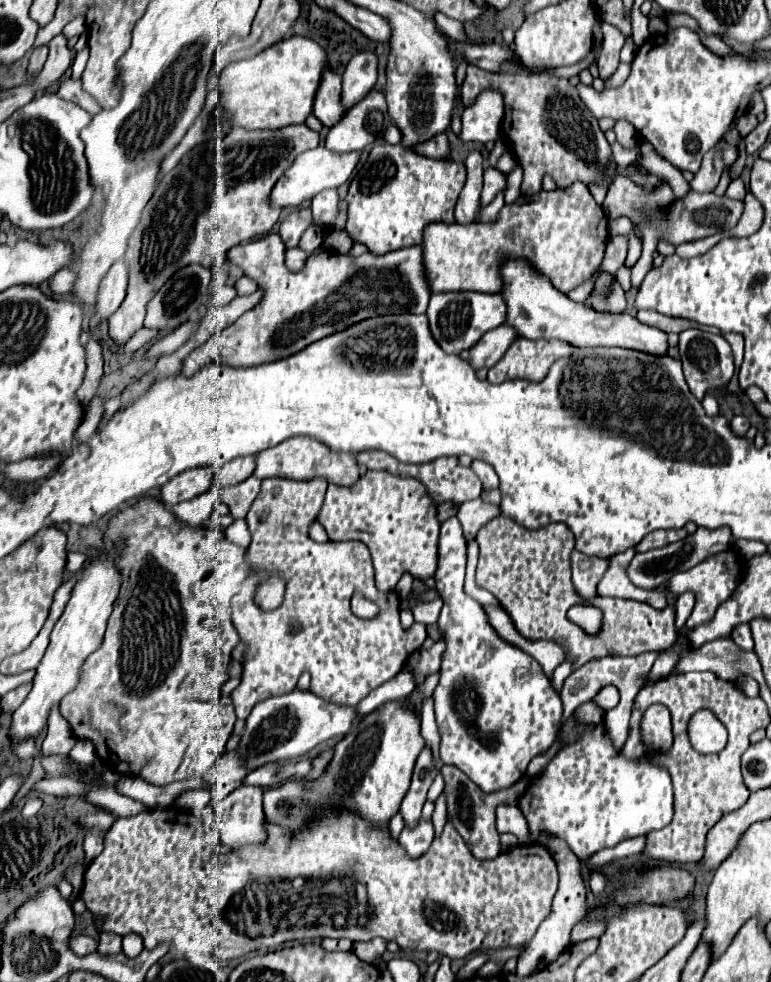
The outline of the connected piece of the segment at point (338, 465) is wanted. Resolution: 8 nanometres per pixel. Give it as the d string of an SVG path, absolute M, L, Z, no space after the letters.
M291 438L283 440L283 444L277 444L275 448L263 450L255 456L255 472L257 478L291 478L291 480L311 480L311 478L325 478L331 484L339 486L351 486L355 480L359 480L359 468L355 464L355 454L333 454L325 444L319 444L319 440L307 440L307 438Z

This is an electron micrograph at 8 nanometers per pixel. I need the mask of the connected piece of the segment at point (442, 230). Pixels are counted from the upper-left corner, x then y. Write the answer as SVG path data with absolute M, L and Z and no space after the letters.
M575 182L565 190L541 190L535 196L521 196L513 204L505 204L493 224L427 224L423 230L423 268L431 292L501 292L501 260L523 256L547 274L561 292L569 292L595 276L593 292L607 294L615 282L613 274L601 270L607 240L609 228L603 208L593 200L587 184Z

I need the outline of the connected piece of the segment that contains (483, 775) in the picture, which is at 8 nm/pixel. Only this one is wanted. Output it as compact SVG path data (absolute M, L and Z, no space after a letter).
M453 516L441 524L439 536L439 564L435 572L437 590L443 598L443 610L437 620L441 640L445 640L445 652L439 670L439 684L433 692L435 716L441 734L441 760L461 768L483 792L497 792L513 786L527 770L529 762L547 752L559 734L563 718L563 702L559 692L551 686L543 668L529 654L503 640L491 626L483 606L469 600L463 592L467 542L461 532L459 520Z

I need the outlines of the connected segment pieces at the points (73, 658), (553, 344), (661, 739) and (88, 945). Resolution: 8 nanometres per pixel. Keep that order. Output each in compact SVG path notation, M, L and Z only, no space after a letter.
M107 548L107 556L95 560L81 576L81 580L75 584L71 600L67 602L67 608L63 616L57 620L53 632L51 632L51 642L47 646L45 656L41 658L37 666L37 674L33 678L33 688L25 702L13 712L11 718L11 728L9 728L9 738L13 744L21 744L27 740L37 738L49 722L51 708L61 702L65 694L69 694L75 686L77 680L81 678L81 666L85 664L87 656L99 648L103 642L103 632L107 626L107 618L111 614L113 602L119 592L119 572L113 566L113 556L115 548Z
M517 336L505 356L489 370L487 380L491 384L501 384L511 378L541 382L551 364L563 356L571 356L573 350L575 346L563 340L527 340Z
M653 704L645 710L641 718L641 740L653 752L667 752L671 748L671 714L663 704Z
M75 936L75 938L69 938L69 948L77 954L77 956L87 956L87 954L93 954L97 952L97 938L91 938L91 936Z

